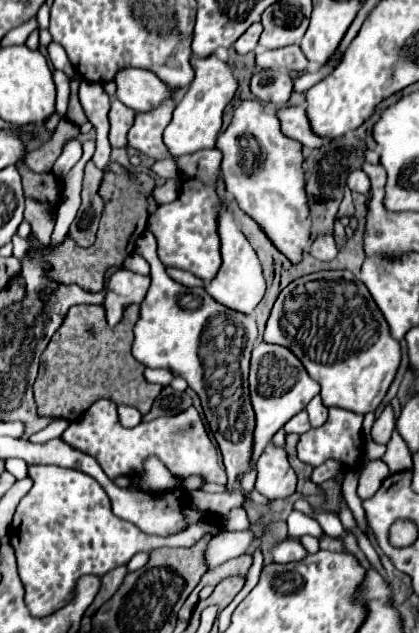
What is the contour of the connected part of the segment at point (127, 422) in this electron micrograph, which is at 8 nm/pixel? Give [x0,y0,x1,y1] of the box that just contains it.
[118,406,142,428]

